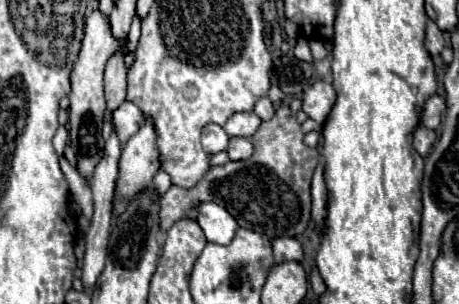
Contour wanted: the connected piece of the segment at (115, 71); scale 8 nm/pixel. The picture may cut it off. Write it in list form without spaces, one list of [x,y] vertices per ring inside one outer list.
[[[116,53],[116,57],[108,59],[104,71],[104,91],[106,91],[106,103],[110,111],[114,111],[126,99],[126,73],[128,69],[124,67],[122,53]]]

